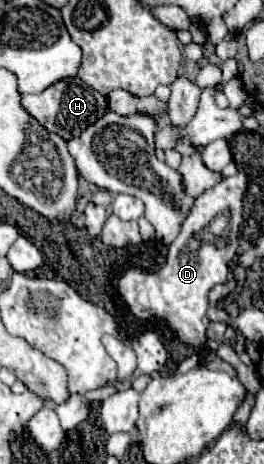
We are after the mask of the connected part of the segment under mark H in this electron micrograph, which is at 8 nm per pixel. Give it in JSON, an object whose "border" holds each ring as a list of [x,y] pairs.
{"border":[[[79,77],[61,79],[59,83],[53,83],[51,87],[35,95],[23,95],[21,103],[23,103],[23,109],[31,113],[47,131],[57,133],[65,141],[77,137],[83,129],[87,129],[91,123],[95,123],[107,113],[107,99],[99,95],[93,87],[83,83]]]}

